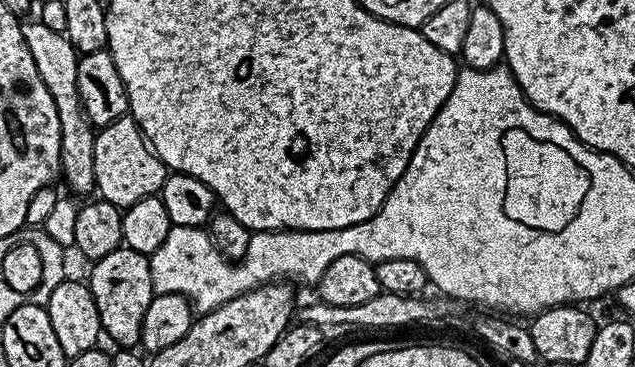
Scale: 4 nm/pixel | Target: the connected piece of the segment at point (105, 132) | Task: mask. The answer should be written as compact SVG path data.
M131 115L111 121L97 132L94 143L95 192L103 200L127 207L138 203L138 199L157 196L163 190L169 172L168 166L153 153L152 146Z

